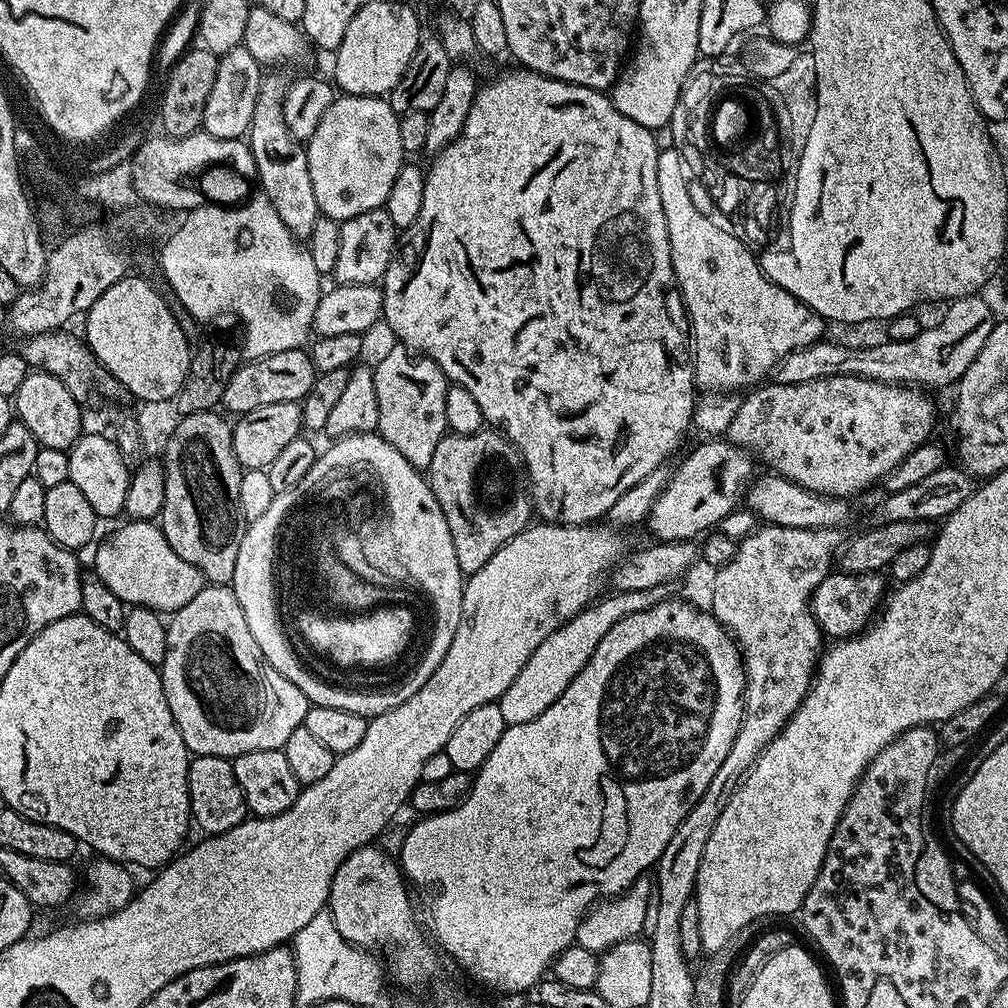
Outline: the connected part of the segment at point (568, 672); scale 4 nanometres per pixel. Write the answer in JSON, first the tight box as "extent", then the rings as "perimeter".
{"extent":[498,584,666,725],"perimeter":[[[663,584],[646,590],[613,591],[612,596],[605,595],[597,599],[588,607],[583,608],[574,618],[567,620],[561,628],[554,630],[554,634],[550,634],[534,650],[534,654],[530,654],[522,670],[518,670],[518,676],[514,678],[514,682],[510,682],[510,686],[500,695],[498,703],[505,725],[530,722],[538,718],[538,714],[550,710],[550,706],[554,706],[554,702],[562,698],[562,690],[566,690],[566,686],[574,682],[582,666],[590,662],[598,642],[602,642],[602,638],[606,636],[606,630],[610,630],[614,622],[622,622],[622,618],[636,614],[638,610],[648,610],[650,606],[662,602],[666,598],[664,591],[666,588]]]}

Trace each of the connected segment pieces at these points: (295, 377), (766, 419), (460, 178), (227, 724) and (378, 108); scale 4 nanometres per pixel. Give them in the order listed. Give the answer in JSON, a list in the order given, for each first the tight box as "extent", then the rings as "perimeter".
[{"extent":[222,348,318,414],"perimeter":[[[304,348],[282,350],[282,354],[270,354],[241,365],[228,377],[224,387],[222,408],[225,413],[243,414],[258,406],[274,406],[274,402],[303,401],[318,375],[314,362]]]},{"extent":[726,376,936,498],"perimeter":[[[827,376],[814,382],[798,382],[794,386],[768,382],[755,390],[749,391],[741,399],[738,414],[734,414],[726,436],[731,443],[738,445],[753,457],[759,458],[761,456],[772,467],[769,469],[775,470],[788,480],[793,480],[798,486],[802,486],[806,490],[820,492],[823,496],[853,498],[852,496],[858,495],[859,492],[866,491],[871,484],[879,485],[884,476],[890,474],[890,470],[894,470],[894,466],[898,466],[898,462],[902,462],[902,458],[906,458],[906,454],[910,454],[919,444],[925,443],[931,437],[928,435],[931,434],[932,427],[936,424],[936,404],[928,396],[931,395],[919,386],[887,384],[878,380],[868,380],[865,376]]]},{"extent":[382,66,698,524],"perimeter":[[[516,66],[513,69],[513,72],[504,72],[501,76],[494,77],[485,88],[484,85],[477,87],[476,97],[470,106],[470,114],[466,114],[466,122],[462,126],[462,130],[441,152],[435,153],[431,157],[432,165],[427,165],[424,178],[422,210],[418,210],[418,218],[414,218],[414,222],[409,228],[403,229],[399,233],[396,254],[393,256],[382,281],[384,294],[382,320],[385,325],[388,323],[389,330],[400,339],[397,341],[403,347],[427,356],[443,370],[451,383],[462,386],[464,390],[469,391],[478,401],[485,421],[493,429],[503,432],[508,441],[516,447],[516,451],[520,453],[523,471],[526,473],[526,484],[530,489],[532,507],[535,515],[541,521],[550,524],[590,524],[605,517],[610,506],[614,506],[614,502],[618,502],[618,498],[622,498],[622,494],[626,494],[626,490],[630,490],[630,486],[642,482],[646,478],[646,474],[650,474],[655,468],[661,467],[665,463],[664,459],[667,456],[675,454],[676,447],[683,442],[688,428],[693,427],[692,413],[696,411],[698,389],[693,369],[689,365],[687,368],[684,364],[672,364],[671,358],[668,357],[668,348],[664,345],[664,299],[668,296],[668,287],[673,287],[674,277],[672,259],[670,258],[670,234],[666,230],[666,214],[662,214],[662,198],[658,195],[658,154],[660,149],[656,146],[653,129],[634,122],[634,118],[626,118],[626,114],[622,114],[622,110],[618,110],[618,106],[614,106],[611,95],[581,84],[567,84],[537,72],[530,72],[527,68]]]},{"extent":[159,586,309,758],"perimeter":[[[206,586],[186,606],[171,613],[167,621],[166,658],[159,665],[160,681],[174,714],[174,722],[186,742],[189,753],[198,756],[235,758],[254,750],[283,749],[286,738],[302,727],[309,710],[308,699],[294,682],[290,682],[258,650],[254,634],[246,622],[246,614],[235,591],[228,586]]]},{"extent":[306,94,406,222],"perimeter":[[[340,94],[333,99],[326,114],[322,114],[322,122],[318,122],[318,128],[306,141],[306,162],[310,164],[310,182],[314,185],[314,202],[318,202],[320,216],[343,222],[358,214],[366,214],[366,210],[384,206],[390,186],[394,186],[394,178],[398,178],[398,170],[406,163],[402,137],[398,135],[399,121],[398,113],[384,96]]]}]

